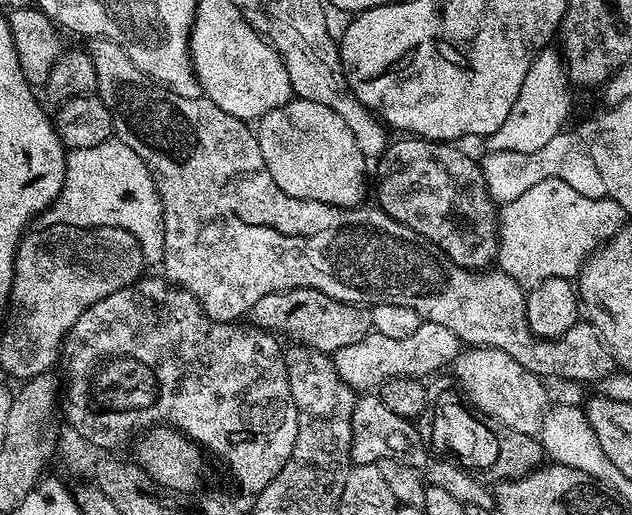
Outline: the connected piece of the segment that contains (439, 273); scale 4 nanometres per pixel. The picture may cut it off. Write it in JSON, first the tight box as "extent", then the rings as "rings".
{"extent":[87,37,615,383],"rings":[[[95,37],[88,42],[87,52],[91,63],[95,63],[95,75],[97,76],[95,93],[101,98],[107,111],[111,111],[116,140],[127,143],[127,147],[131,147],[144,159],[145,166],[149,169],[149,174],[153,177],[153,182],[157,188],[163,211],[165,250],[161,253],[160,264],[165,265],[164,276],[172,281],[177,288],[185,289],[192,297],[195,297],[201,305],[201,313],[209,320],[233,323],[241,317],[244,318],[249,310],[255,307],[255,303],[259,303],[259,299],[263,299],[263,295],[282,293],[285,289],[318,289],[335,299],[362,307],[372,307],[379,303],[399,303],[399,307],[411,307],[411,311],[418,313],[422,319],[431,323],[439,323],[439,327],[447,327],[447,331],[455,334],[466,346],[486,345],[492,349],[507,351],[507,355],[511,355],[511,359],[515,359],[515,363],[523,363],[523,367],[527,367],[527,371],[531,371],[536,377],[542,379],[558,377],[561,381],[599,383],[604,377],[608,377],[610,373],[614,372],[615,362],[611,351],[605,345],[605,341],[599,335],[597,328],[587,319],[578,319],[569,330],[558,337],[551,339],[537,337],[528,326],[527,307],[525,306],[526,290],[519,283],[515,283],[515,279],[508,277],[504,271],[496,271],[497,273],[493,273],[494,271],[474,271],[456,265],[441,250],[433,248],[424,237],[411,231],[411,227],[391,219],[391,215],[384,213],[380,207],[340,209],[334,205],[324,205],[318,201],[304,201],[287,195],[278,187],[275,179],[271,179],[271,171],[267,171],[263,151],[259,151],[256,132],[246,122],[240,121],[235,115],[227,115],[227,111],[215,107],[215,103],[211,103],[204,95],[184,97],[170,93],[166,86],[158,85],[146,73],[139,71],[139,67],[135,67],[135,63],[131,63],[127,51],[123,51],[123,47],[119,47],[119,43],[109,41],[105,37]]]}

